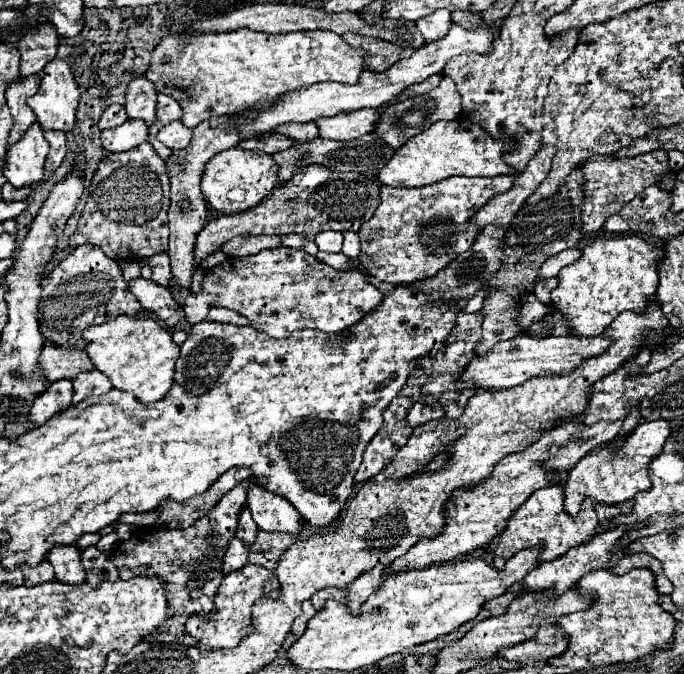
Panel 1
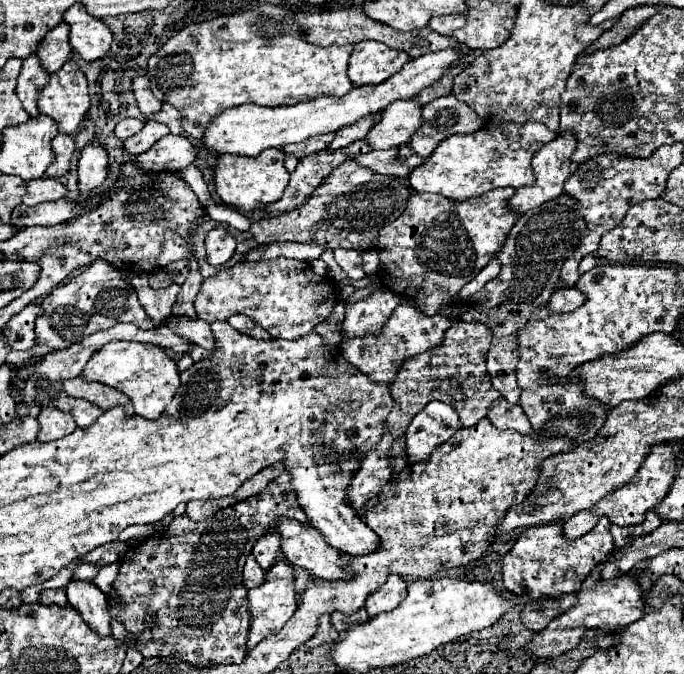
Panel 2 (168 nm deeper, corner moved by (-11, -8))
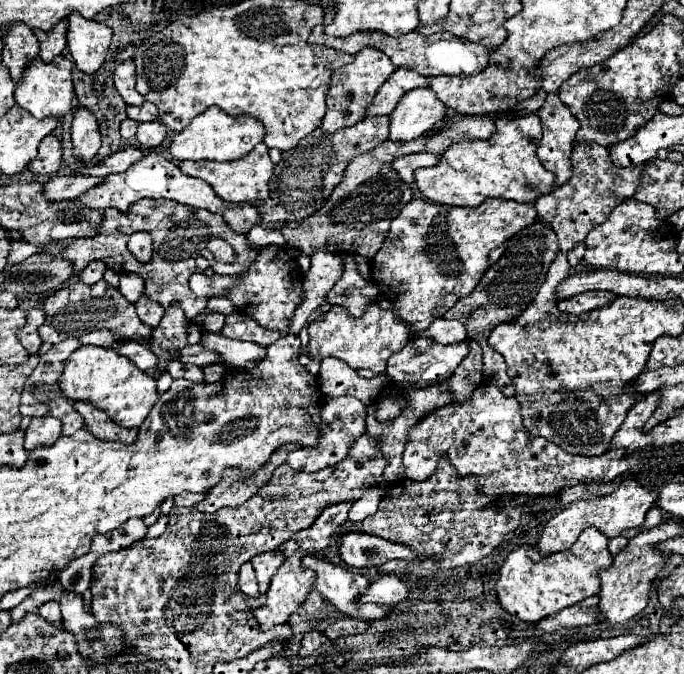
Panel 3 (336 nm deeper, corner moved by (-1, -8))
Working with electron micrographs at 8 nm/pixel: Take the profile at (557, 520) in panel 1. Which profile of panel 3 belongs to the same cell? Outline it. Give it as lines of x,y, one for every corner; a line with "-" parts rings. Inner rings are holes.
587,527
571,549
551,555
541,555
533,545
517,545
499,569
497,597
501,607
527,623
537,623
563,607
579,603
599,591
599,569
611,565
611,553
607,549
607,537
595,527

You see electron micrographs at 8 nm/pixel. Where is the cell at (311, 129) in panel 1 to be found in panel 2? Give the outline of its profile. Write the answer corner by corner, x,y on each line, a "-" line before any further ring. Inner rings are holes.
377,111
375,115
371,115
371,119
359,119
359,123
341,127
341,129
337,131
337,137
335,137
333,143
329,145
329,149
335,151
335,149
341,149
341,147
347,147
347,145
353,143
353,141
363,139
363,137
367,135
367,131
371,129
371,123
375,123
375,119
379,119
379,113
381,113
381,111

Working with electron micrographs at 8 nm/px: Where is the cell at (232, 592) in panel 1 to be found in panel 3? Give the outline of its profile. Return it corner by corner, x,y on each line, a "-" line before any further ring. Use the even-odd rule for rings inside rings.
297,551
287,557
283,565
273,575
269,589
265,593
265,603
253,609
253,615
261,627
261,631
269,631
275,625
287,623
289,615
297,611
297,607
305,601
307,591
313,585
313,571
301,567
301,557
305,553

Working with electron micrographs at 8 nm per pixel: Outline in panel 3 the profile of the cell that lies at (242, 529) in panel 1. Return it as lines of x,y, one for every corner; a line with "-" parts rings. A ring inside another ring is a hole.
275,549
275,551
267,551
267,553
259,553
251,559
251,565
257,573
257,581
259,581
259,591
261,595
267,591
267,585
269,585
269,579
271,579
271,573
285,561
285,555

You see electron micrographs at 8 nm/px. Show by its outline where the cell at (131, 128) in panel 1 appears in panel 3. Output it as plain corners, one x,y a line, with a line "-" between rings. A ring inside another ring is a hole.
149,121
149,123
139,123
135,137
143,147
159,147
165,135
167,135
167,127
161,121

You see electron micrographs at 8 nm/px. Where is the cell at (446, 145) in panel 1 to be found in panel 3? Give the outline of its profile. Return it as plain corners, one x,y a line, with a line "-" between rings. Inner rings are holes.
535,113
513,119
497,119
495,131
489,139
461,139
439,155
437,165
417,169
415,187
431,203
477,207
487,197
535,203
535,199
549,193
553,185
553,173
549,173
535,155
539,141
541,121
-
527,185
533,185
535,189
527,189

